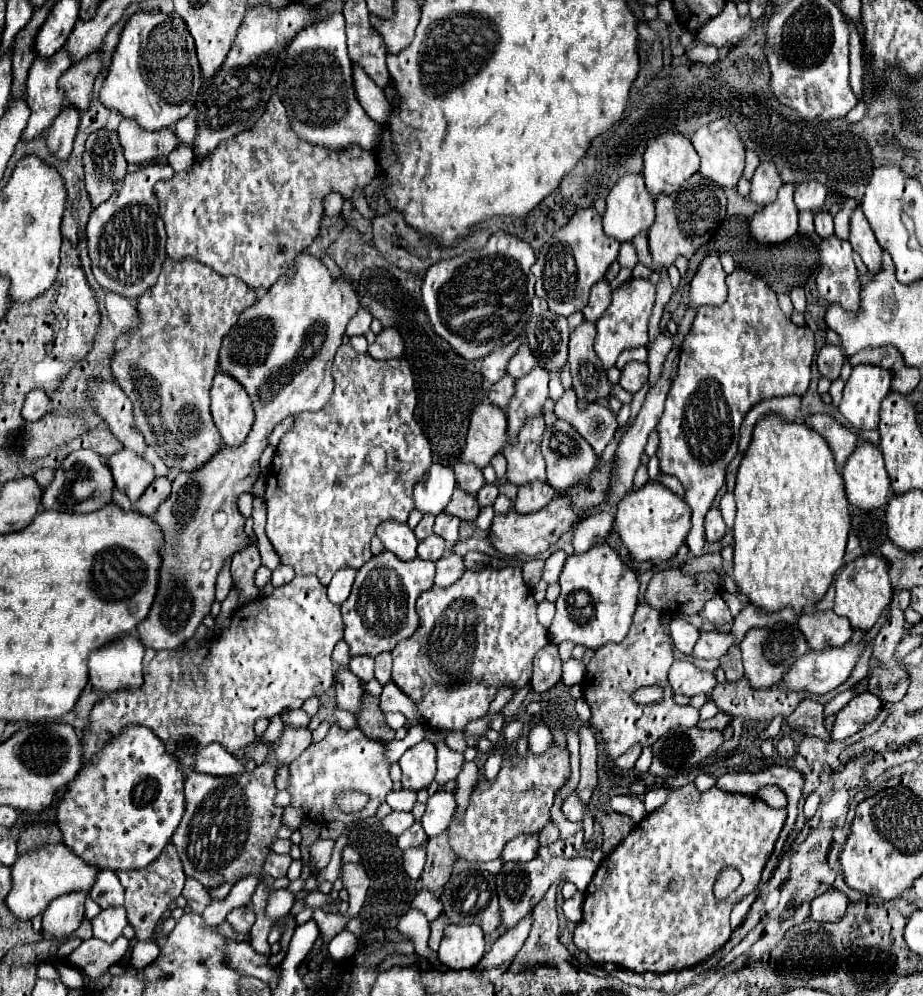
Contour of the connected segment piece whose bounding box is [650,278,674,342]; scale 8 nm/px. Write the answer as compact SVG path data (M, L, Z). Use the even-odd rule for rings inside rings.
M662 278L660 284L656 286L656 304L654 304L654 310L652 310L652 316L650 316L650 342L656 340L656 336L660 334L660 316L662 316L662 310L664 310L664 304L670 300L672 296L672 286L670 286L670 280L668 278Z

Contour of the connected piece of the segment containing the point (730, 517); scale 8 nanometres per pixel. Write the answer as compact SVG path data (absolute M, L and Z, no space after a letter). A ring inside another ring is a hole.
M726 492L720 500L720 510L722 510L722 516L724 516L724 522L726 522L726 528L728 532L732 530L732 524L734 524L734 516L736 516L736 504L734 504L734 496L730 492Z

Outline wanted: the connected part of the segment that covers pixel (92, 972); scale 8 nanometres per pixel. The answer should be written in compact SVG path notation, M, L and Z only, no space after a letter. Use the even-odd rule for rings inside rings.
M124 936L118 938L114 944L106 944L102 940L90 938L90 940L84 940L68 956L68 964L84 972L90 980L98 980L110 970L110 966L118 964L126 956L128 948L130 948L130 942Z

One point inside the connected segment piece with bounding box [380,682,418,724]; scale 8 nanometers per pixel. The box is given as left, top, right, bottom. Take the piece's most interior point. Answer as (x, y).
(392, 700)

